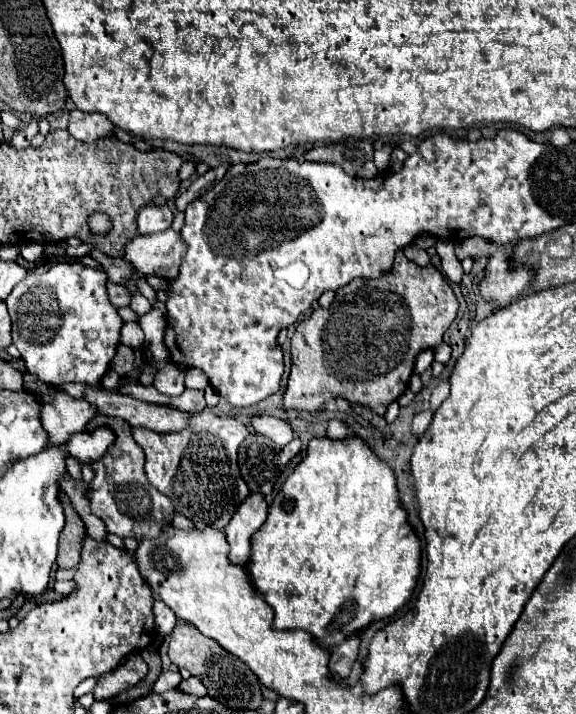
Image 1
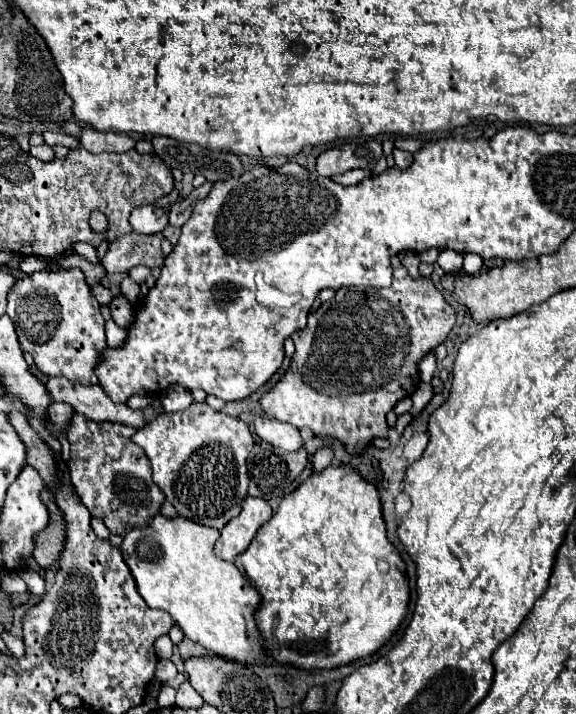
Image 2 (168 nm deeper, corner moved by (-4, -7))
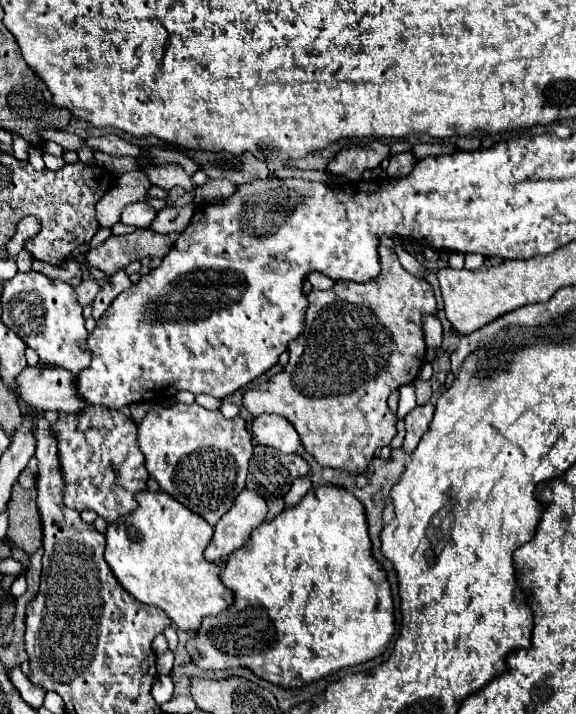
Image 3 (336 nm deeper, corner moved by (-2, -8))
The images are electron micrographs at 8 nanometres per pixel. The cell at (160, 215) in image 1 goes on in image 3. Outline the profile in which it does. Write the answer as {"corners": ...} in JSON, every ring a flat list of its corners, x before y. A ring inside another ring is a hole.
{"corners":[[136,201,136,203,130,203,122,209,120,221,124,225,146,229,152,223,152,217,156,217,156,211,150,207,150,203,148,201]]}

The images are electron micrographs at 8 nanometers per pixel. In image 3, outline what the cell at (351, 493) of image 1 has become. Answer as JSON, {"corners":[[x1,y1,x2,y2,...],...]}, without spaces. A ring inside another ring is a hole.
{"corners":[[318,487,318,489,310,489,302,501,292,507,292,509,284,509,276,519,262,523,252,537,248,539,248,543,238,549,236,553,232,553,226,559,226,565,222,569,220,575,222,583,232,591,234,595,234,603,228,607,228,611,222,611,214,617,204,617,200,629,196,631,196,635,192,639,188,639,186,643,186,651,192,659,192,663,200,669,232,669,232,667,246,667,250,669,256,677,274,683,278,687,286,687,286,689,296,689,302,687,306,683,318,681,330,673,336,673,342,667,352,667,358,663,366,663,378,655,384,653,388,641,394,635,394,607,392,607,392,595,388,591,388,583,386,583,386,573,382,571,382,567,374,561,372,553,370,553,370,537,368,537,368,523,366,523,366,515,364,515,364,505,348,491,344,491,342,487]]}

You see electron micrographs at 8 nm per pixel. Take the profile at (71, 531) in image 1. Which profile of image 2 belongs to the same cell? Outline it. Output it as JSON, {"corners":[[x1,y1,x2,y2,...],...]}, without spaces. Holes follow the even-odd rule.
{"corners":[[42,492,42,500,50,508,50,528,38,534,38,548,34,550,34,558,40,568,50,568,58,564,66,546,66,520,54,500,54,492]]}

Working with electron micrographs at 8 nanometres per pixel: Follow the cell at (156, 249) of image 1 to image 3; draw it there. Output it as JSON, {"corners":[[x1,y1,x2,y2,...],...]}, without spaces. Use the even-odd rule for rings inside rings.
{"corners":[[136,229,126,235,112,235,100,247,86,253,86,263,112,275,124,269,130,261,140,261,142,257,164,257,172,241,168,235,152,233,150,229]]}

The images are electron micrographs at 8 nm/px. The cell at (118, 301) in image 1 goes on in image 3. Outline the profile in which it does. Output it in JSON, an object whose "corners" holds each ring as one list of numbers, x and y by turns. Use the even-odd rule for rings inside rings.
{"corners":[[88,279,88,281,82,281,78,287,76,287,76,295,78,295,78,303,82,305,82,307,86,307,86,305,90,305,92,301,94,301,94,297,96,297,96,293,98,293,98,283,94,281,94,279]]}

